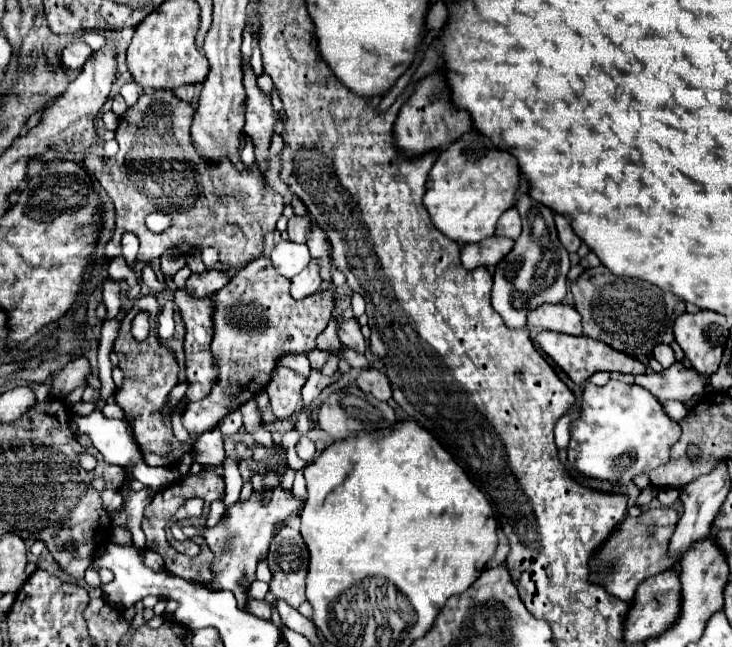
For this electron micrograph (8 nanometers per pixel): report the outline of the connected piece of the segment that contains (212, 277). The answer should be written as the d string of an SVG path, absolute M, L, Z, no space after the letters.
M207 269L203 273L193 273L187 279L185 287L195 297L207 297L207 295L215 293L217 289L225 287L227 283L229 283L229 277L227 277L225 271L221 271L221 269Z

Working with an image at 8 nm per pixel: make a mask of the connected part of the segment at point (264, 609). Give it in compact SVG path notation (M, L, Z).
M251 599L247 603L247 611L257 615L257 617L263 617L263 619L271 619L271 605L265 603L265 601L257 601L257 599Z

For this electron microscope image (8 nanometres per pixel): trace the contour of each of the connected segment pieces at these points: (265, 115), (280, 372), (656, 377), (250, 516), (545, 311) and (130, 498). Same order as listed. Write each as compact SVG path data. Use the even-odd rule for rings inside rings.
M243 61L243 85L247 93L245 101L245 127L243 133L253 141L255 147L255 163L259 173L267 173L267 157L269 157L269 143L273 135L273 127L281 121L279 113L271 105L271 97L263 93L257 85L257 75L249 61Z
M287 367L275 369L275 375L267 385L267 395L271 401L271 409L279 419L289 419L295 413L297 403L301 399L303 383L305 383L305 377L297 375L295 371Z
M673 363L661 373L647 371L643 375L637 375L635 383L645 387L659 401L667 401L667 399L687 401L693 395L703 395L703 387L705 387L699 373L695 369L683 367L681 363Z
M265 473L265 487L273 489L273 497L269 503L261 505L261 497L259 495L251 495L247 501L243 503L235 503L229 509L229 515L223 523L215 525L215 527L205 527L205 529L195 529L191 525L183 527L183 533L187 537L193 535L203 535L207 545L211 547L211 551L215 553L215 563L213 563L213 571L215 577L211 581L211 585L215 585L215 589L227 589L233 591L235 597L239 599L239 607L245 607L245 599L247 599L247 589L251 585L251 581L255 581L255 567L257 561L261 557L267 555L269 543L271 543L271 535L275 535L275 529L285 525L293 515L297 515L297 511L303 505L303 499L289 495L281 489L279 483L279 475L277 473ZM247 575L247 583L241 583L241 577Z
M543 303L529 311L529 327L551 329L567 335L581 335L581 315L567 303Z
M145 487L141 491L129 491L123 499L123 507L117 513L113 513L113 525L127 527L131 531L134 545L140 550L144 550L146 547L141 519L143 519L143 509L147 507L147 503L151 503L151 495L153 495L153 491L149 487Z

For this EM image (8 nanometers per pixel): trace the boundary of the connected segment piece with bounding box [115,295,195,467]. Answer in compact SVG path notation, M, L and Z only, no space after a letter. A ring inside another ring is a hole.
M143 295L135 299L133 309L121 321L119 337L115 341L115 353L119 357L119 367L125 371L125 383L119 391L115 391L115 403L125 411L125 421L133 431L133 437L143 453L143 459L147 459L147 463L151 465L169 467L179 461L179 457L191 447L195 437L189 439L189 445L175 441L171 425L165 423L161 417L161 405L167 401L167 393L177 383L177 359L175 359L175 353L159 341L157 315L159 315L159 307L157 307L155 295ZM141 309L151 313L151 335L143 343L131 337L131 321Z

